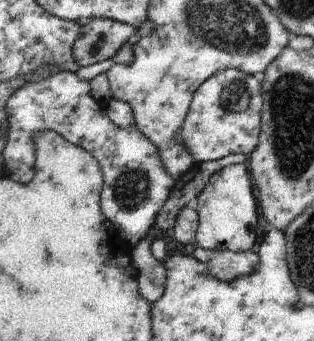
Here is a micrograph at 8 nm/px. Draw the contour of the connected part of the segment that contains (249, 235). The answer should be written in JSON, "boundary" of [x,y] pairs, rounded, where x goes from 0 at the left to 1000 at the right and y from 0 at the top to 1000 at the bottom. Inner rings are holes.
{"boundary":[[[777,478],[726,484],[685,504],[656,537],[643,563],[618,587],[618,607],[634,633],[624,677],[624,721],[656,736],[732,733],[745,739],[796,736],[815,707],[822,622],[815,581],[790,496]]]}

